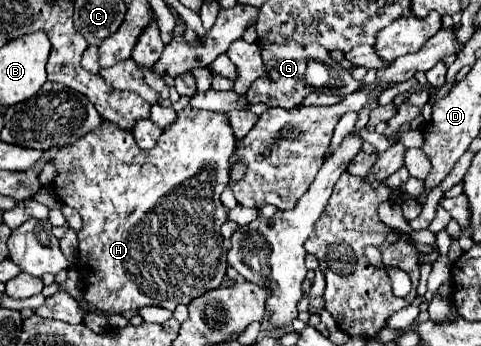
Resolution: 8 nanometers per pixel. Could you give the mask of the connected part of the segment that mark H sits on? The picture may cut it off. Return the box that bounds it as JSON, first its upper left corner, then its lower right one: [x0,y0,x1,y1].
[53,107,235,317]

